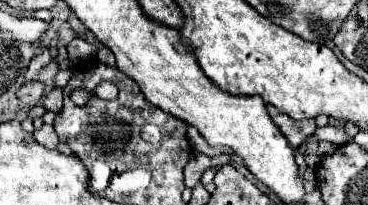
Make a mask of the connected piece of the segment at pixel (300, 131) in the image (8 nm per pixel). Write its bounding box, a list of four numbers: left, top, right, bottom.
[266,105,316,147]

